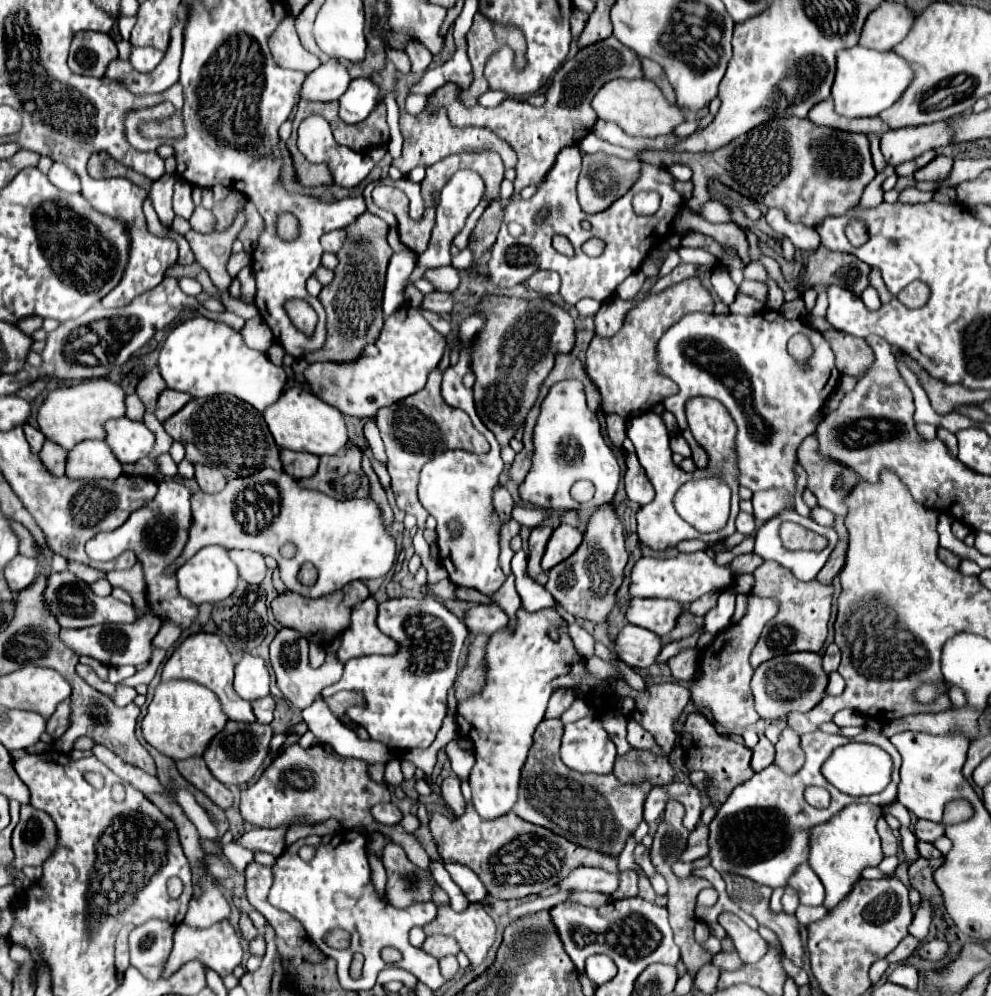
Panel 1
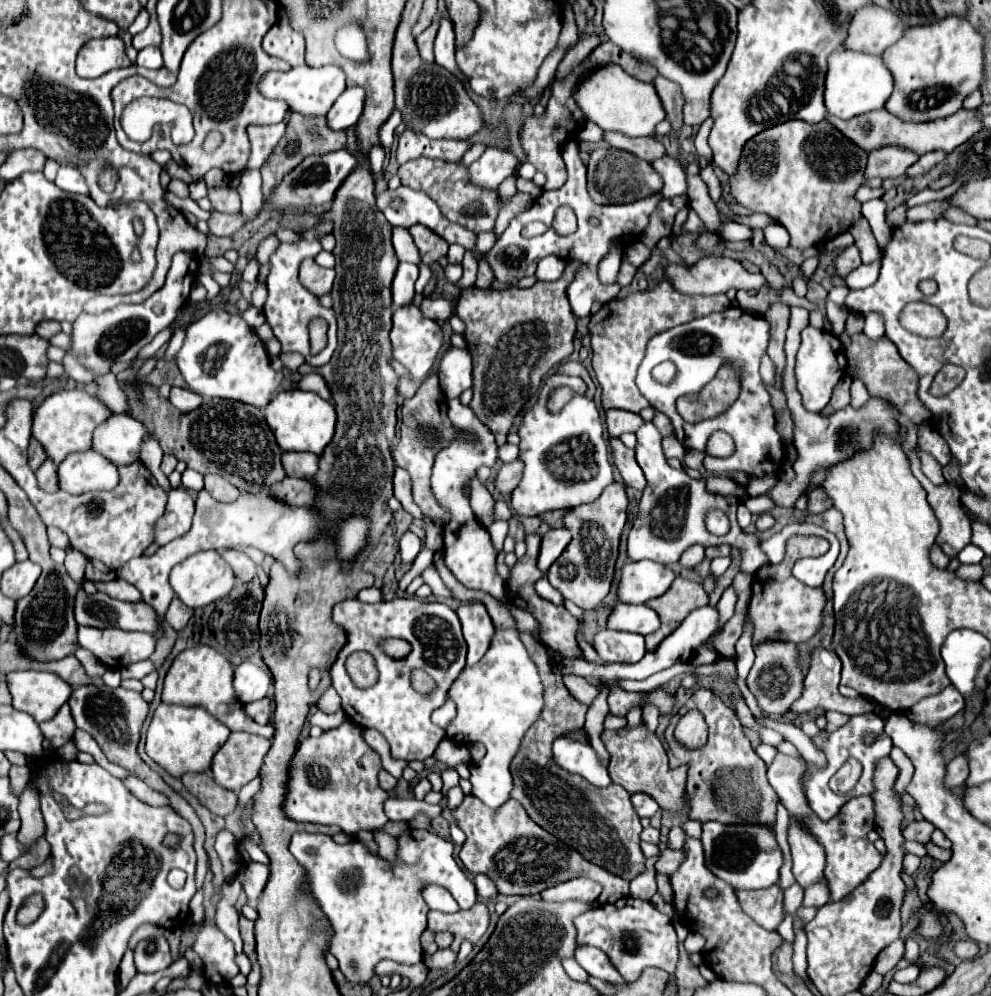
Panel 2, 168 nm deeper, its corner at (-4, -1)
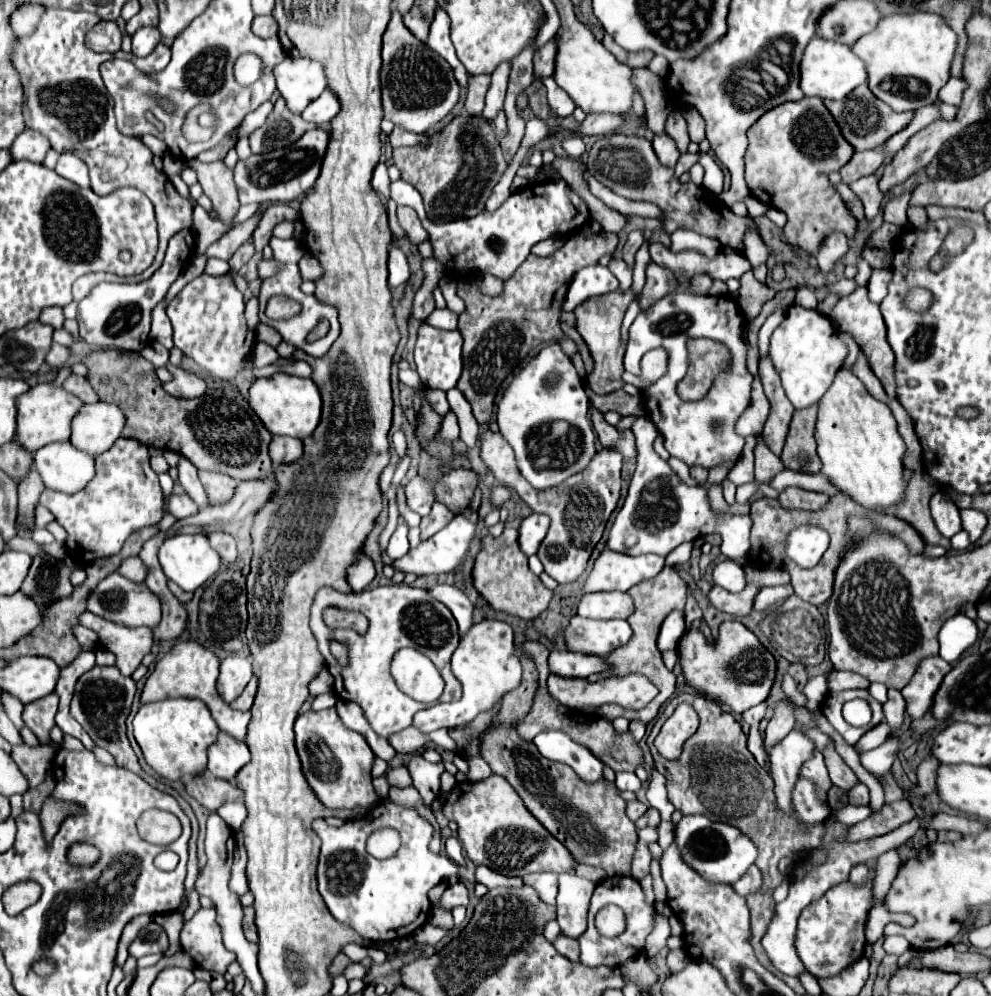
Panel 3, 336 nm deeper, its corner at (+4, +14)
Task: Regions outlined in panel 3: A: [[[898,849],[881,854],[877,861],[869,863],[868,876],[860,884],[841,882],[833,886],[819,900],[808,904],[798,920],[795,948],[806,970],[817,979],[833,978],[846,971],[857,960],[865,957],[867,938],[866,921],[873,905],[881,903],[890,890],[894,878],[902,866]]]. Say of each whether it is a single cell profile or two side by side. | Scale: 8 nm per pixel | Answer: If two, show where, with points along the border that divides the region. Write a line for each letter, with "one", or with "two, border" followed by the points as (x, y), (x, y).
A: two, border (876, 862), (875, 876), (872, 884), (873, 904)

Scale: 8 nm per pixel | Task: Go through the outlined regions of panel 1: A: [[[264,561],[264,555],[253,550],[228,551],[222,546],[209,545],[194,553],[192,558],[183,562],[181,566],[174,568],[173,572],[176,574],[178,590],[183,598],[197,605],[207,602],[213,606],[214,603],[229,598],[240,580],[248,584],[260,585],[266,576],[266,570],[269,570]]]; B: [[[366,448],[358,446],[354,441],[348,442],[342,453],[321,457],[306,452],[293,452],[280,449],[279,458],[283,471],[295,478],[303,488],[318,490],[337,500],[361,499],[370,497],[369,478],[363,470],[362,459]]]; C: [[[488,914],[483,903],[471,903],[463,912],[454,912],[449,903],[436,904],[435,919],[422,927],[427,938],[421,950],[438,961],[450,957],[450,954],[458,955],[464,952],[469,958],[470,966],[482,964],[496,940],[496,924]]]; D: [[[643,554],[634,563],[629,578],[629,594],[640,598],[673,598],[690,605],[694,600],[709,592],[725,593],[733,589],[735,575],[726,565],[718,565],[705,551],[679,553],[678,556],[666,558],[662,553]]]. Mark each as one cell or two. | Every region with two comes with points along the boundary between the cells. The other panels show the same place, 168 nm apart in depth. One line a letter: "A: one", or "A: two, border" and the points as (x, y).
A: two, border (229, 551), (229, 558), (236, 566), (240, 579)
B: two, border (319, 457), (317, 470), (309, 477), (304, 477), (297, 481)
C: two, border (427, 936), (433, 933), (450, 936), (461, 951)
D: one

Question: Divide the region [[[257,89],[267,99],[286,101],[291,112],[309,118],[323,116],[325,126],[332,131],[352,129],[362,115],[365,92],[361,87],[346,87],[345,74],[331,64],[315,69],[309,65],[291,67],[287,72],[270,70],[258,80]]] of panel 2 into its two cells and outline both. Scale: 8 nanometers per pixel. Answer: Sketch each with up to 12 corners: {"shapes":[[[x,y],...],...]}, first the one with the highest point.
{"shapes":[[[331,64],[270,70],[257,89],[291,112],[323,116],[347,89]],[[361,87],[342,92],[324,117],[332,131],[352,129],[362,115]]]}

